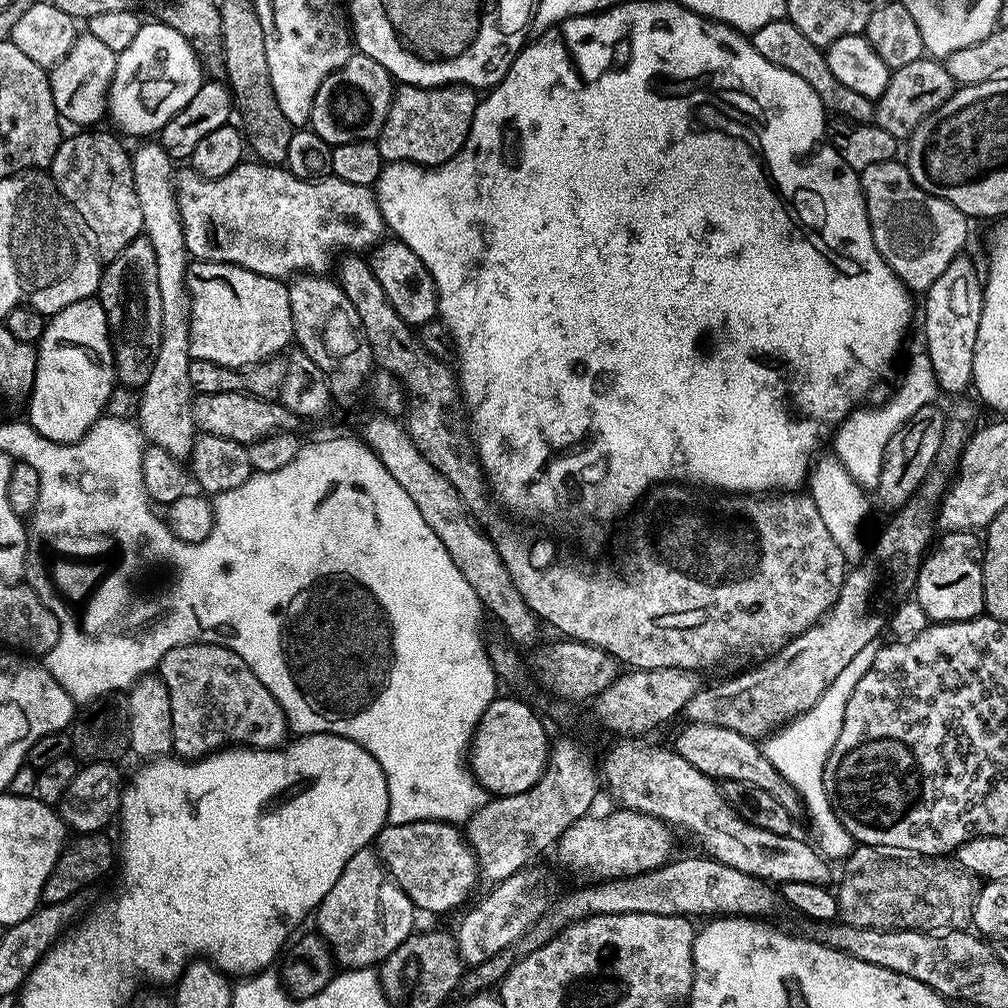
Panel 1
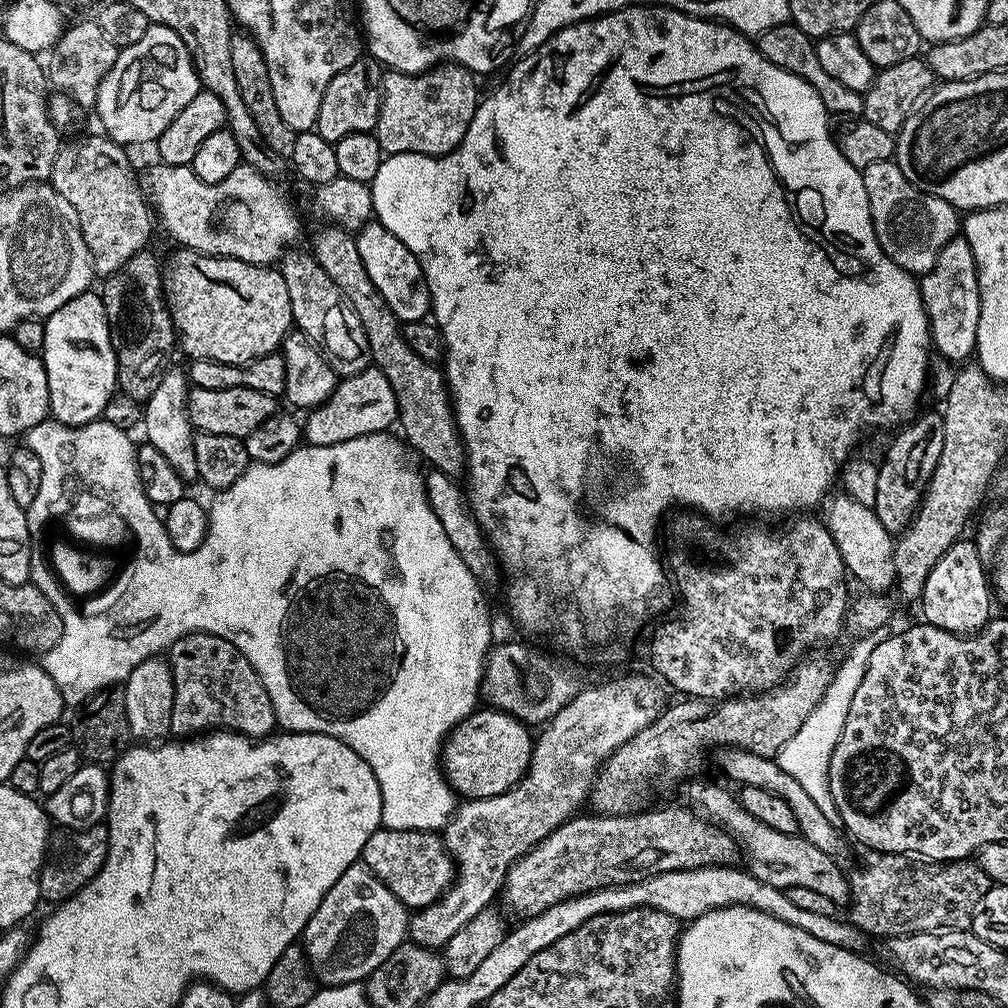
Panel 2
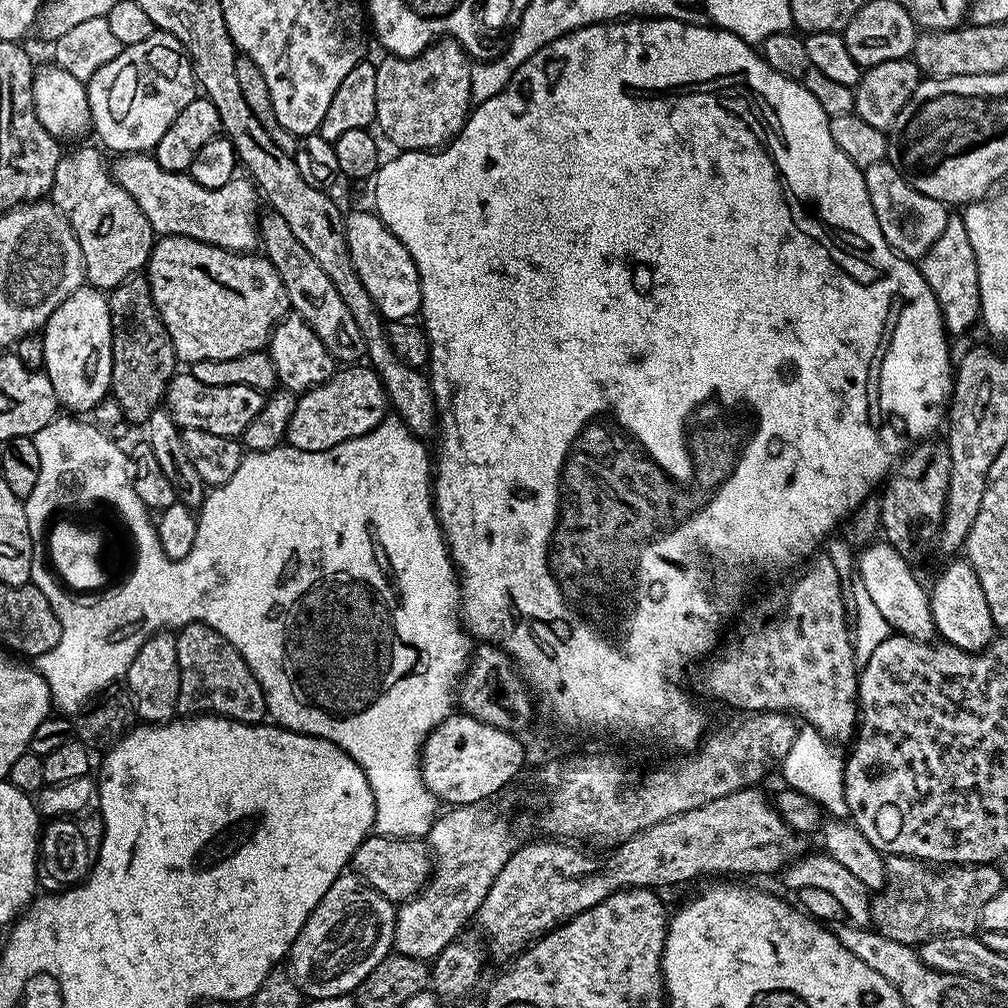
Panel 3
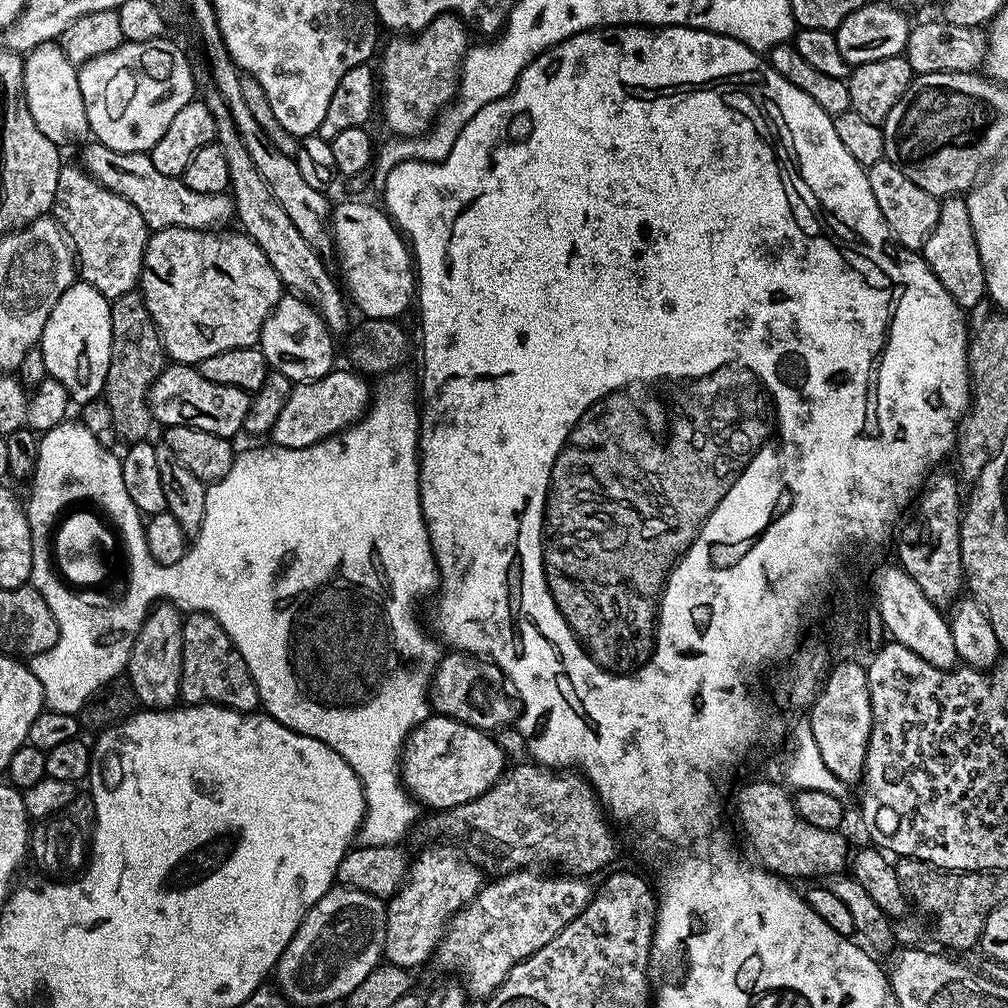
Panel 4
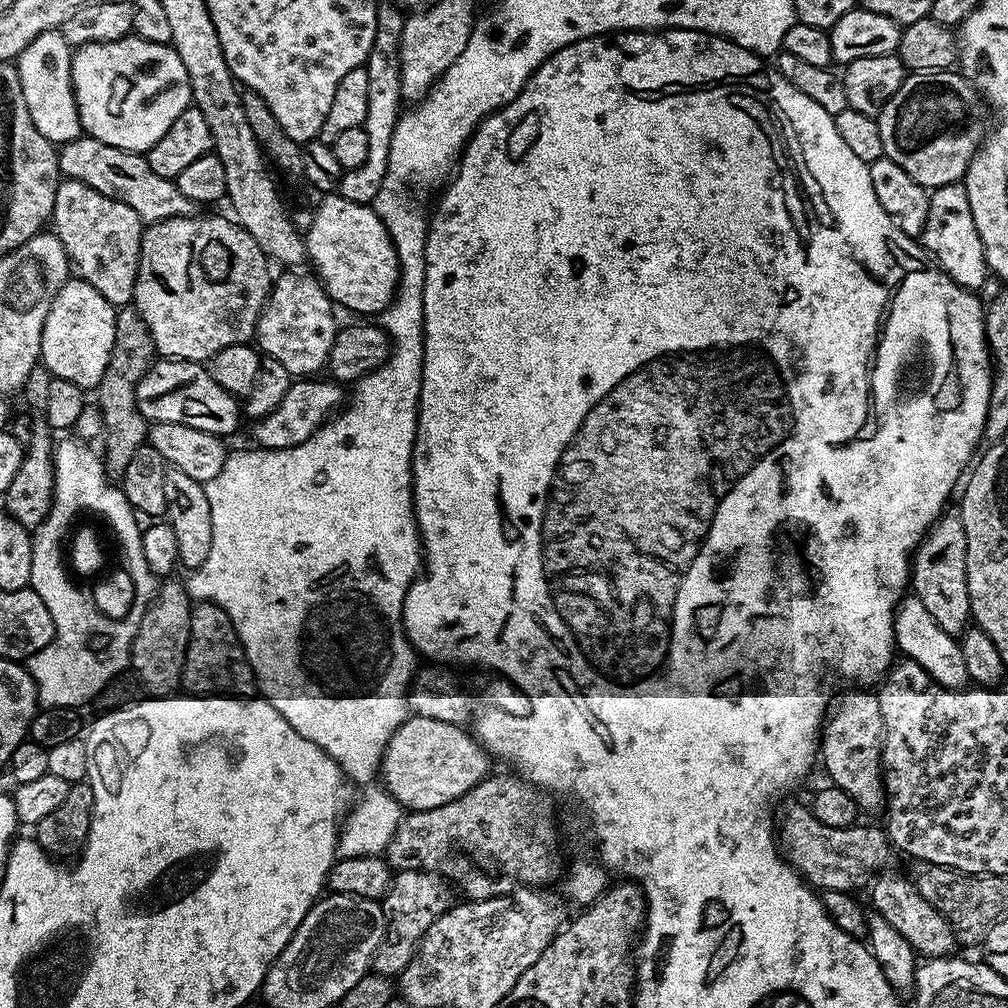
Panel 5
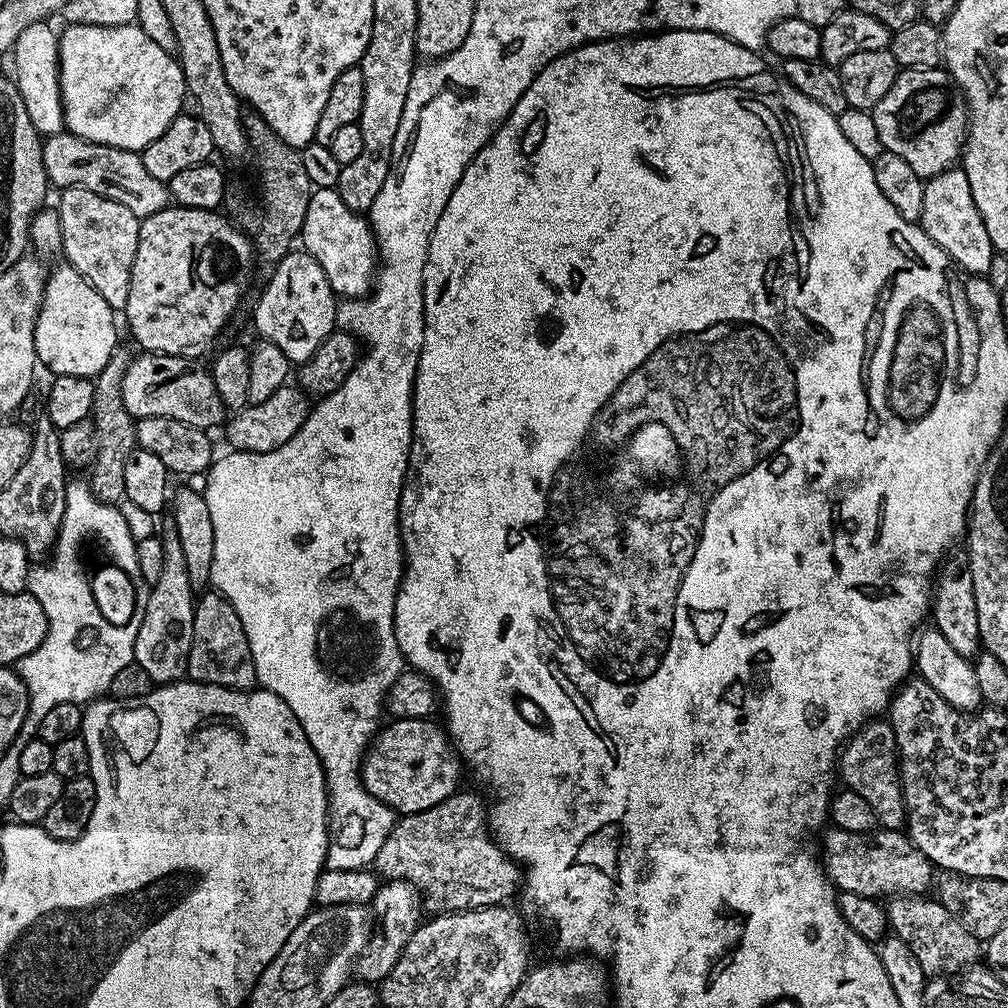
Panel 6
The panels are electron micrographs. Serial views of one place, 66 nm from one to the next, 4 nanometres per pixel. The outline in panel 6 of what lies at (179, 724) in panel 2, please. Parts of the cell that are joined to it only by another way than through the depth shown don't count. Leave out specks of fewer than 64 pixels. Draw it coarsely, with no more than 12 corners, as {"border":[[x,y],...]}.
{"border":[[218,591],[194,610],[187,679],[257,687],[238,610]]}

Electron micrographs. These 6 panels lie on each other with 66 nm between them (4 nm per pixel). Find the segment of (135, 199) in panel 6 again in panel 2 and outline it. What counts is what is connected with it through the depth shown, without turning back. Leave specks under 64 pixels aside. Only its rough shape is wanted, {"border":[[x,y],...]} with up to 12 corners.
{"border":[[156,162],[142,191],[180,248],[272,266],[295,210],[243,162],[202,182]]}

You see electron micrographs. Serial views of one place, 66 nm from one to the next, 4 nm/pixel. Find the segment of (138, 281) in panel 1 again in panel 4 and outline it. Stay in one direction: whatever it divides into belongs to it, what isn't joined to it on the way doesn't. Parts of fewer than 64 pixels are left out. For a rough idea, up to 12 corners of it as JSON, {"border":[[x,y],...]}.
{"border":[[139,291],[111,305],[102,397],[124,442],[154,428],[148,391],[166,366]]}

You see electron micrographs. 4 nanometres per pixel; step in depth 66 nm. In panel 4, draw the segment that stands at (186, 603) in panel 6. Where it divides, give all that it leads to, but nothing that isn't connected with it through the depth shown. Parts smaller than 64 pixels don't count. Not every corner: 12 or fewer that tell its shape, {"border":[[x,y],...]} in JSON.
{"border":[[157,603],[126,679],[145,709],[180,700],[184,616]]}

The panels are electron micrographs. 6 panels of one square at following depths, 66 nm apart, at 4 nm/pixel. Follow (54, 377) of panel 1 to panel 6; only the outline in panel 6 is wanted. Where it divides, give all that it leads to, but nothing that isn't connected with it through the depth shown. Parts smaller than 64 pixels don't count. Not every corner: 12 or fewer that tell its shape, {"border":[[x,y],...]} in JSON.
{"border":[[61,262],[34,330],[56,376],[96,377],[118,348],[115,318]]}

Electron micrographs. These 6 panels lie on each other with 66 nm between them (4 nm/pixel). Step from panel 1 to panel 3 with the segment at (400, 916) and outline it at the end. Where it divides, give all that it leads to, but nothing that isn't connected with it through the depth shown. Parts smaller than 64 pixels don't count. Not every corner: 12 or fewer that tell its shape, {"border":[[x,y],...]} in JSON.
{"border":[[342,874],[286,957],[308,1000],[355,993],[397,905]]}

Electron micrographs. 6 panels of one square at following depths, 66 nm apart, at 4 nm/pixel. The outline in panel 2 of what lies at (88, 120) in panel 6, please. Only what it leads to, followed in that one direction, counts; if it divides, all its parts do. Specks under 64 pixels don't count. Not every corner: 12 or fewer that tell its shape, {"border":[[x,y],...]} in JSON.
{"border":[[152,24],[119,49],[94,112],[151,145],[201,92],[182,38]]}

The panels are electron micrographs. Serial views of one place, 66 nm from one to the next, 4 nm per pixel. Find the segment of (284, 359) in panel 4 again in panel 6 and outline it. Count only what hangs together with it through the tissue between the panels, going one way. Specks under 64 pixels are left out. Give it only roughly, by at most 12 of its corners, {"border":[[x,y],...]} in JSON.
{"border":[[287,252],[256,328],[298,366],[337,331],[338,297],[309,252]]}

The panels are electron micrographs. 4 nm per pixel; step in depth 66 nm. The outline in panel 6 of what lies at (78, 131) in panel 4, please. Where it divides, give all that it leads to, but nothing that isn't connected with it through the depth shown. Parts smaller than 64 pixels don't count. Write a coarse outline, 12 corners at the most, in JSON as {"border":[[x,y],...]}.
{"border":[[33,21],[12,51],[36,131],[63,131],[59,35]]}

